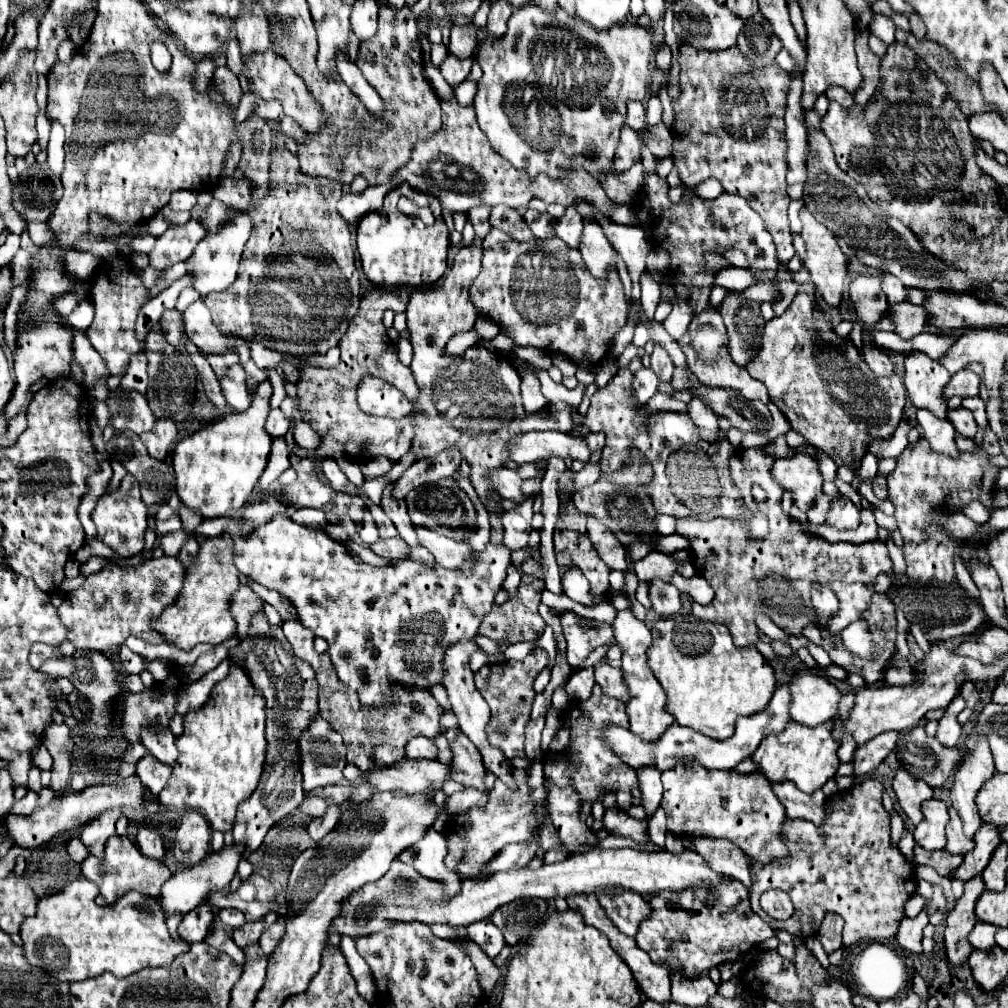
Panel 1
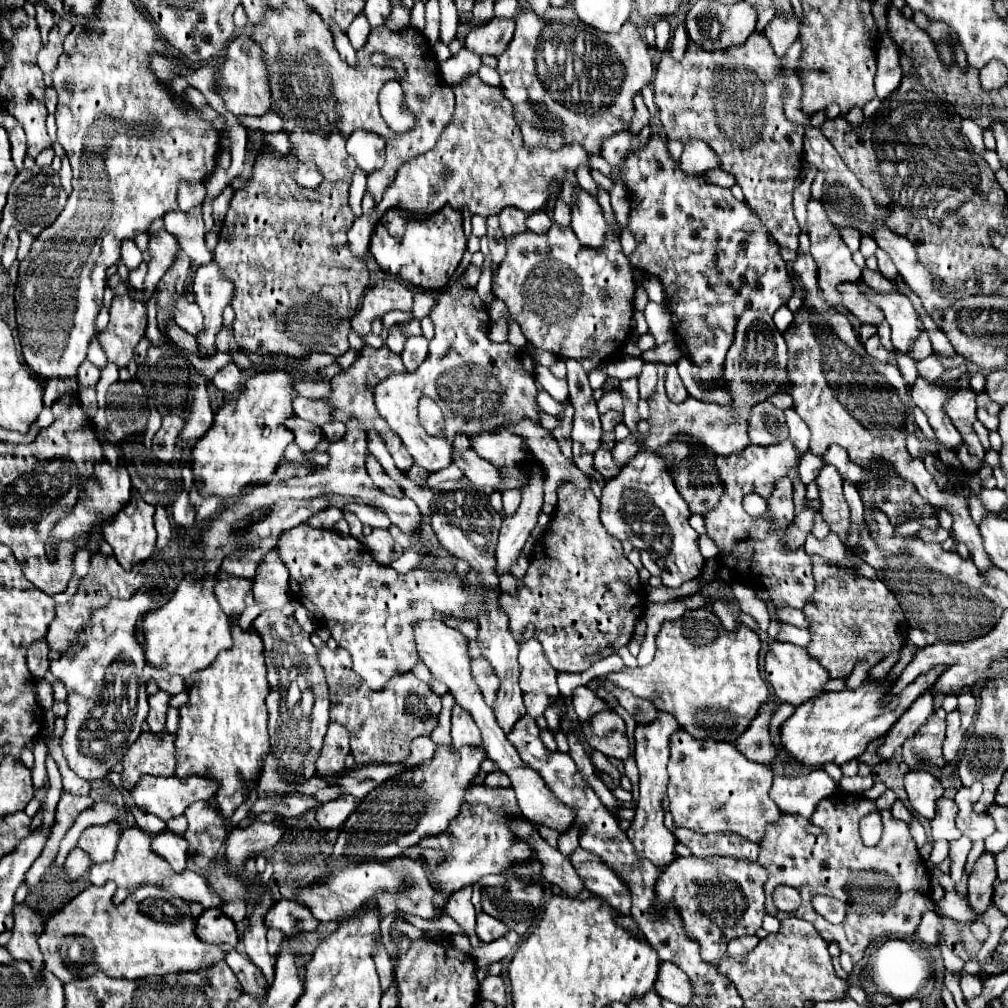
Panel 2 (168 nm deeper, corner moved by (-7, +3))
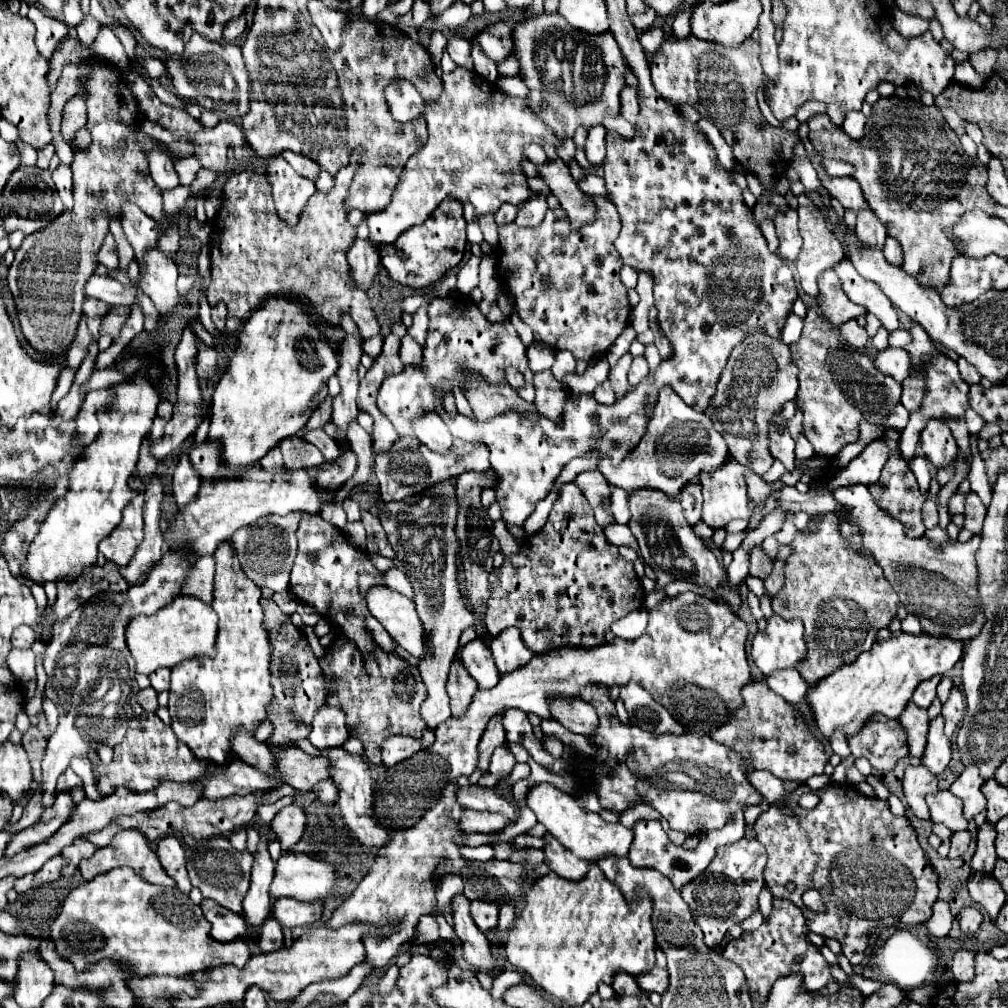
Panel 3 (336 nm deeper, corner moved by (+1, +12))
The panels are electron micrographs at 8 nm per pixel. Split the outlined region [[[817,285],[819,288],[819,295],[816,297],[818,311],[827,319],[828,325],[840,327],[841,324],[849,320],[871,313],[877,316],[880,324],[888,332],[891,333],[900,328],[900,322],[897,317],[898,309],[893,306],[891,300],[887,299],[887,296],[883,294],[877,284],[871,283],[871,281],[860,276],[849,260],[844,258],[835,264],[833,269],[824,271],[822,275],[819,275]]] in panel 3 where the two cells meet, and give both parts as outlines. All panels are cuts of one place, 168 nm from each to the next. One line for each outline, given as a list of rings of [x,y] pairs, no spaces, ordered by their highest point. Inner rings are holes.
[[[845,258],[840,260],[832,270],[839,277],[840,288],[842,288],[843,293],[852,303],[877,316],[880,324],[888,332],[891,333],[900,328],[897,317],[898,309],[893,306],[891,300],[887,299],[887,296],[883,294],[877,284],[871,283],[871,281],[860,276],[849,260]]]
[[[827,269],[817,280],[819,295],[816,303],[820,314],[827,319],[828,325],[840,327],[841,324],[868,314],[865,308],[849,300],[840,288],[839,277],[834,270]]]

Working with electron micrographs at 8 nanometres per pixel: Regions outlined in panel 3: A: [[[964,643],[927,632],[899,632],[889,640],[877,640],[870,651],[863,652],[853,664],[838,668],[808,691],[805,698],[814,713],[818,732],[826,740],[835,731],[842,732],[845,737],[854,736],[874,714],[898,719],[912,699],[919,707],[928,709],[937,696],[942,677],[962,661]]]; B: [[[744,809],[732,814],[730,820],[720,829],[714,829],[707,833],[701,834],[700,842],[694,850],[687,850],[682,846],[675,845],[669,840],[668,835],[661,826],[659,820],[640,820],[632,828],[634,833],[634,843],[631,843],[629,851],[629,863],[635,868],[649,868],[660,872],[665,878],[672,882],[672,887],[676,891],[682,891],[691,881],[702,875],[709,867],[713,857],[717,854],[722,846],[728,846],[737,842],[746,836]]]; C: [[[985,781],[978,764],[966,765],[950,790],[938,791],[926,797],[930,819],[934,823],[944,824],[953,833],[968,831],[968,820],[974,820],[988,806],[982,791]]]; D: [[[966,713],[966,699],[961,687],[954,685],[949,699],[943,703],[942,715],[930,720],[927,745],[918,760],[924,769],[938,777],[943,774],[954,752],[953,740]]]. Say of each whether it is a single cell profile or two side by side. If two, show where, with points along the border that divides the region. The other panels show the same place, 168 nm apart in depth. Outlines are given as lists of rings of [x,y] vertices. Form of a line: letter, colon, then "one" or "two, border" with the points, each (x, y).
A: two, border (942, 676), (937, 674), (924, 679), (915, 688), (913, 698)
B: one
C: two, border (949, 791), (954, 793), (962, 802), (963, 814), (968, 819)
D: two, border (942, 715), (943, 732), (952, 742)

